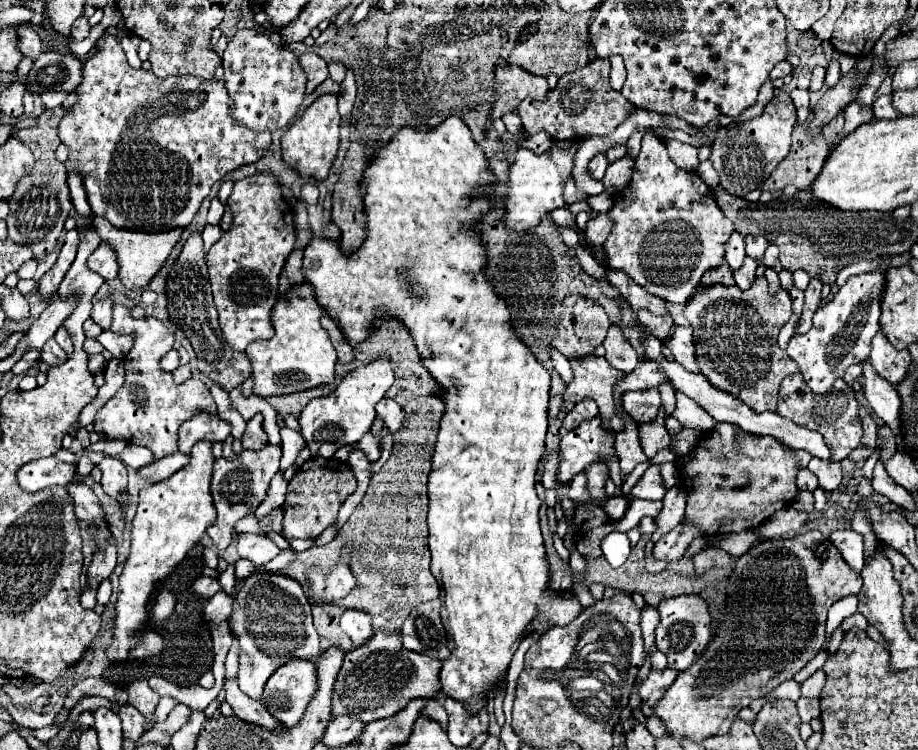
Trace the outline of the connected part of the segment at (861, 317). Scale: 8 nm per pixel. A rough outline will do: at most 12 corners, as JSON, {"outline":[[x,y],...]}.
{"outline":[[889,264],[851,276],[787,354],[813,392],[867,358]]}

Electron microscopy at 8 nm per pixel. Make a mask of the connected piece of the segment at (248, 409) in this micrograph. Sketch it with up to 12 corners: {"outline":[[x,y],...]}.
{"outline":[[243,386],[231,390],[233,406],[246,421],[263,414],[271,444],[281,442],[277,410],[261,396],[243,396]]}

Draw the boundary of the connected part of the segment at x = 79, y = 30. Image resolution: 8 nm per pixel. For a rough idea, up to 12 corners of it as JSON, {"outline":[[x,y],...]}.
{"outline":[[81,16],[73,28],[73,40],[85,40],[89,36],[89,22]]}

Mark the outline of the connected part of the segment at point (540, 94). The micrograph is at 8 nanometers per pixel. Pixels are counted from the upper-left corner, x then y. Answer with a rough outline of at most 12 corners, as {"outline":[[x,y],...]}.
{"outline":[[499,62],[493,118],[527,96],[547,100],[547,80]]}

